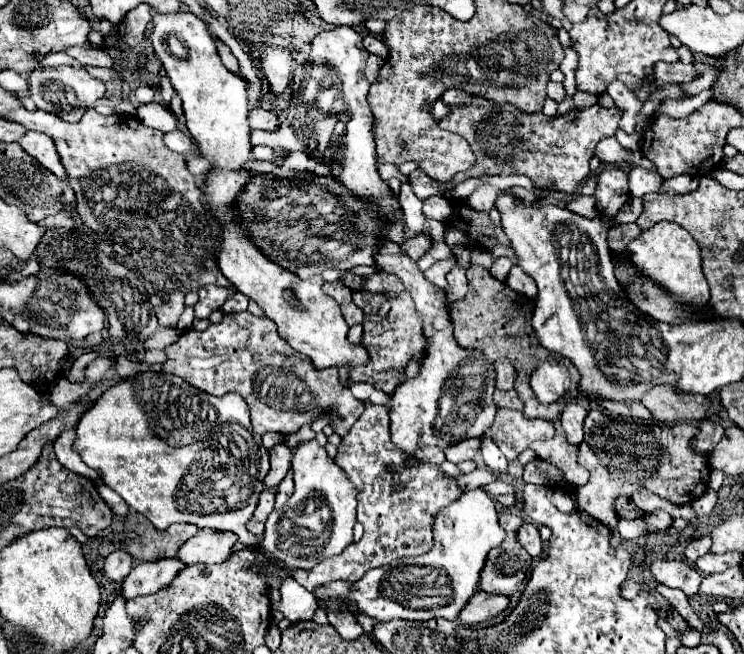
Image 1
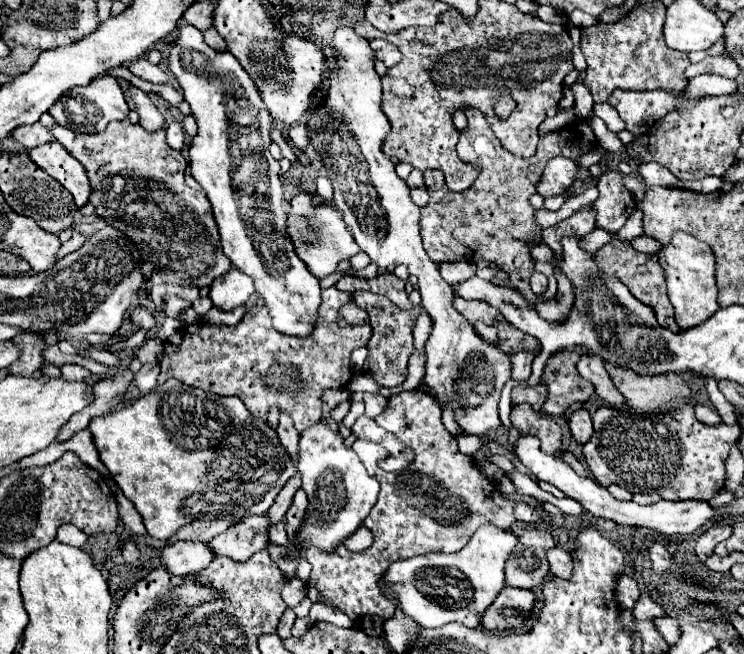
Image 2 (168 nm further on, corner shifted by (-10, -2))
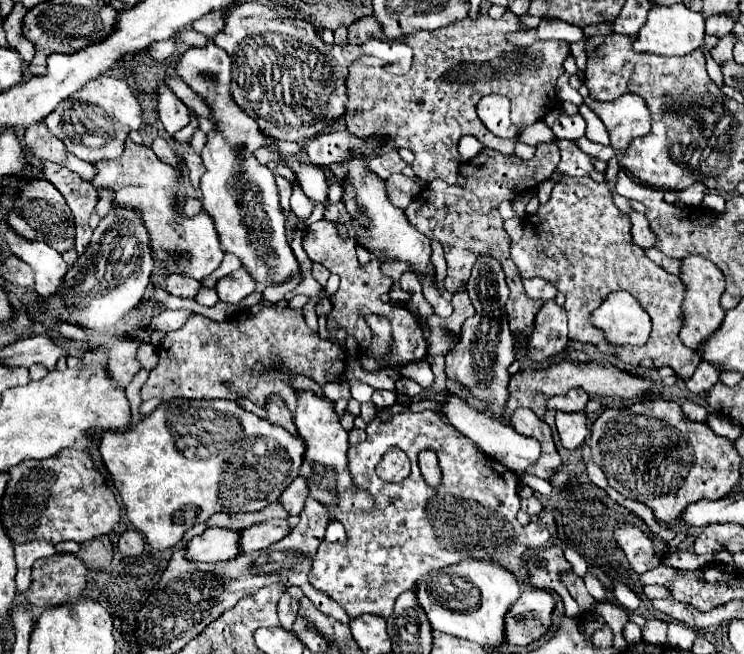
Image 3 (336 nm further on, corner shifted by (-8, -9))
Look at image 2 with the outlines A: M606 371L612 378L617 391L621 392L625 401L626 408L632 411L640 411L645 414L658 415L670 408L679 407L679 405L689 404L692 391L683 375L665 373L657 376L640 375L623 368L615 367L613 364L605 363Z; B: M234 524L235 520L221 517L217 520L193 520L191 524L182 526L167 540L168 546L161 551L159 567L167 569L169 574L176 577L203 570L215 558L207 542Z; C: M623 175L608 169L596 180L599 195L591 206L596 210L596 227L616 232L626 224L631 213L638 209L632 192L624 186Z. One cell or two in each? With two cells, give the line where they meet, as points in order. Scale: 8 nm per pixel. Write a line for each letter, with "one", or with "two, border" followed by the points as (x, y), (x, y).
A: one
B: two, border (206, 543), (204, 541), (181, 540), (168, 545)
C: one

